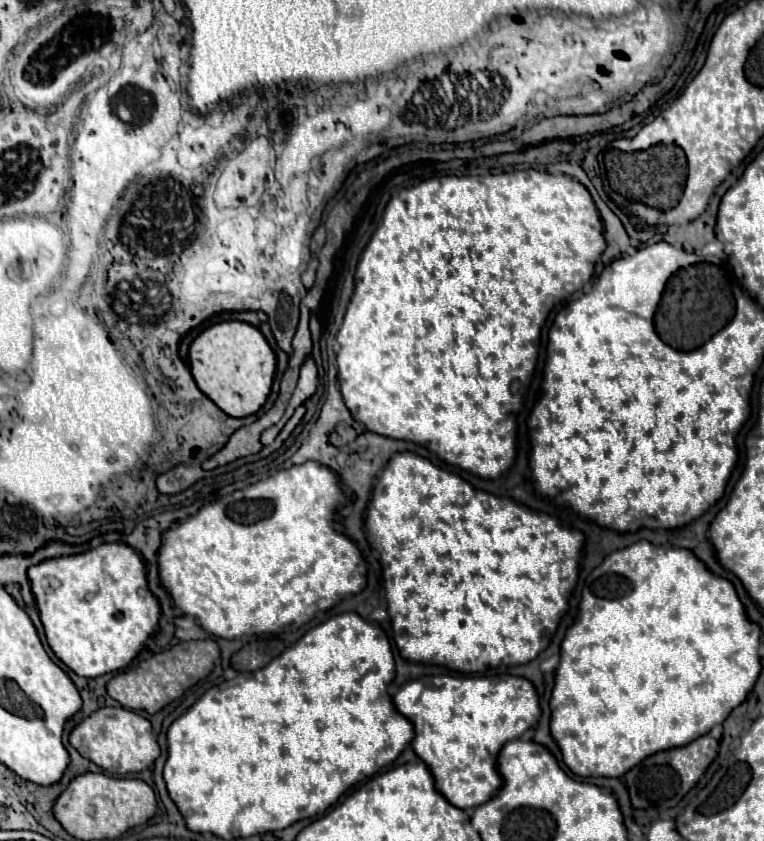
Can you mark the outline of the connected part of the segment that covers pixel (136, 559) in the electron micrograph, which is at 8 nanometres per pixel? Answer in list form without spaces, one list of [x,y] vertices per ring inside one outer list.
[[[100,544],[84,554],[44,560],[28,570],[28,578],[52,652],[78,676],[96,678],[126,668],[158,626],[160,602],[148,588],[146,566],[140,554],[128,544]]]

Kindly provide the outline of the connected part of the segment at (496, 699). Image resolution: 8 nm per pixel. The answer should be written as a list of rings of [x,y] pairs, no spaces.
[[[428,674],[394,692],[394,704],[416,730],[412,746],[434,774],[436,788],[462,810],[480,806],[502,788],[496,760],[502,746],[538,722],[542,710],[536,688],[520,676]]]

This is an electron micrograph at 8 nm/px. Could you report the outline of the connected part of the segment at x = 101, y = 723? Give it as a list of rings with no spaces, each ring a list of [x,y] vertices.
[[[122,706],[100,708],[94,714],[90,714],[84,722],[80,722],[72,730],[70,744],[84,758],[96,762],[100,768],[104,768],[112,776],[126,776],[132,772],[142,772],[148,766],[152,766],[154,760],[160,756],[160,746],[158,746],[150,720]]]

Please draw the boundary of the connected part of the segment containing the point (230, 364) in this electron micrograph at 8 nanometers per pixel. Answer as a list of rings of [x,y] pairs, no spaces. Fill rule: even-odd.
[[[220,322],[204,330],[190,346],[190,370],[200,390],[234,418],[256,414],[270,390],[276,372],[276,354],[262,332],[246,322]]]

